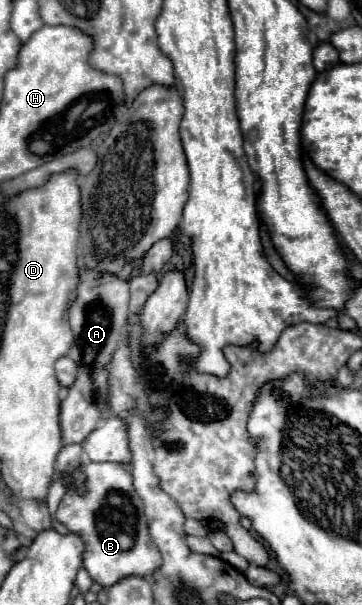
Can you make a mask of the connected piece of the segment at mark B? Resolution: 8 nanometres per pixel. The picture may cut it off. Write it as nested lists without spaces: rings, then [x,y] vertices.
[[[87,462],[81,466],[81,472],[85,474],[83,488],[69,486],[57,508],[55,520],[67,526],[69,532],[81,536],[85,544],[85,570],[105,588],[129,574],[149,576],[161,566],[161,554],[149,538],[143,500],[133,488],[131,472],[117,462]]]

